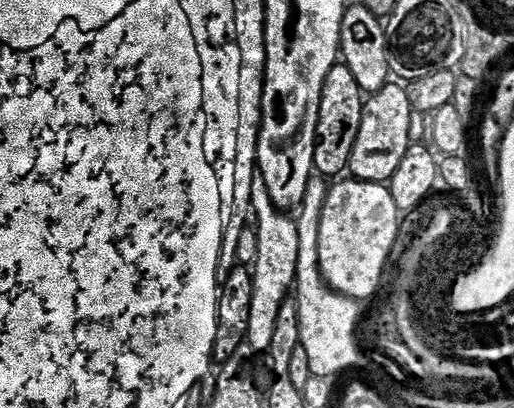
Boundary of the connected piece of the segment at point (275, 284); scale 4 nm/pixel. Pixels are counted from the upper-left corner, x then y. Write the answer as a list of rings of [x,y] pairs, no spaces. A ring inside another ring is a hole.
[[[259,176],[254,178],[252,195],[250,196],[250,208],[253,216],[258,216],[258,230],[254,233],[254,245],[258,250],[254,253],[254,286],[252,287],[252,316],[248,318],[248,335],[246,344],[255,354],[265,354],[272,347],[272,338],[276,332],[276,321],[280,319],[280,307],[291,296],[298,279],[298,256],[300,255],[300,231],[298,222],[287,212],[275,207],[268,195],[268,187],[264,187],[264,179]]]

